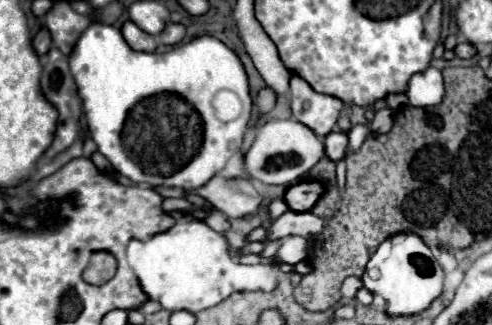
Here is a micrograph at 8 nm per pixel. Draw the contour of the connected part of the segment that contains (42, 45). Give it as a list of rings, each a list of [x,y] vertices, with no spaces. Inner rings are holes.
[[[41,28],[39,34],[33,38],[33,48],[35,48],[37,56],[45,56],[47,50],[51,48],[51,36],[49,36],[49,32],[45,28]]]

